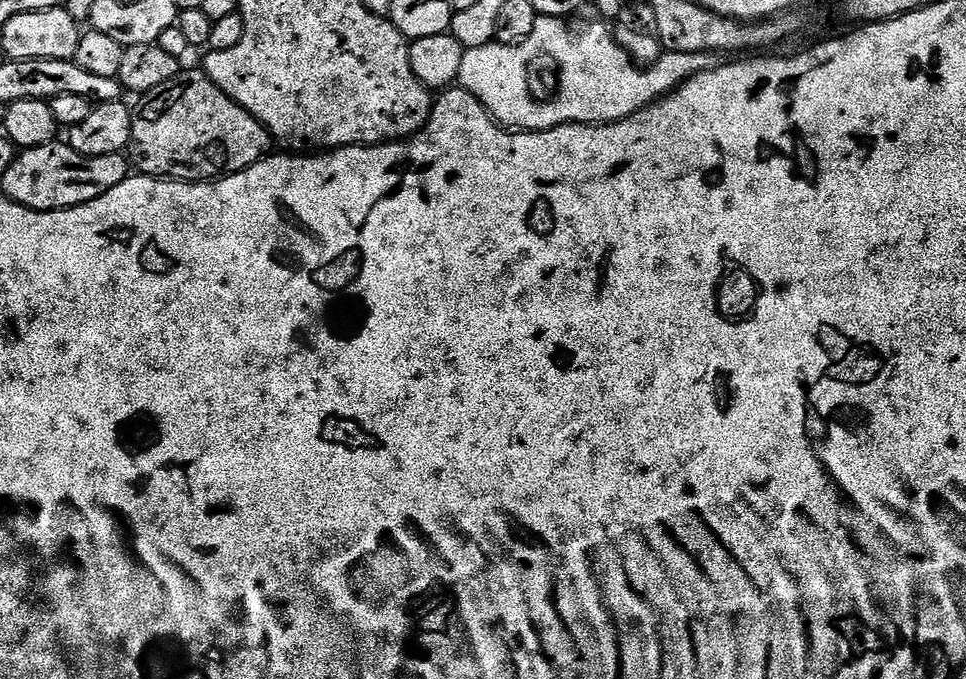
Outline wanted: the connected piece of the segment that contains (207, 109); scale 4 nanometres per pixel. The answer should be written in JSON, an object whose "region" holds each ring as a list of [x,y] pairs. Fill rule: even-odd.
{"region":[[[202,70],[181,71],[170,82],[143,93],[132,108],[131,163],[137,173],[169,180],[185,182],[211,182],[217,178],[231,176],[256,164],[269,155],[274,141],[268,129],[258,123],[245,108],[235,104]]]}

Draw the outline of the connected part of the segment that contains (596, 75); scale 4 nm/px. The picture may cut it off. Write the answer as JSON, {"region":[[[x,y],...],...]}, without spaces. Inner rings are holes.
{"region":[[[537,15],[534,30],[530,30],[530,38],[526,38],[520,44],[493,42],[486,46],[466,48],[462,54],[462,66],[458,66],[456,84],[470,94],[474,94],[474,98],[478,98],[480,105],[497,124],[509,130],[545,132],[560,124],[613,124],[624,120],[647,108],[648,105],[656,103],[664,96],[669,96],[691,76],[705,72],[714,64],[713,57],[706,52],[686,54],[664,50],[652,64],[641,66],[619,44],[613,29],[607,23],[587,24],[584,20],[578,21],[577,24],[568,23],[572,22],[559,16]],[[539,56],[549,56],[556,63],[556,97],[546,101],[545,104],[535,100],[531,90],[528,89],[528,67]]]}

